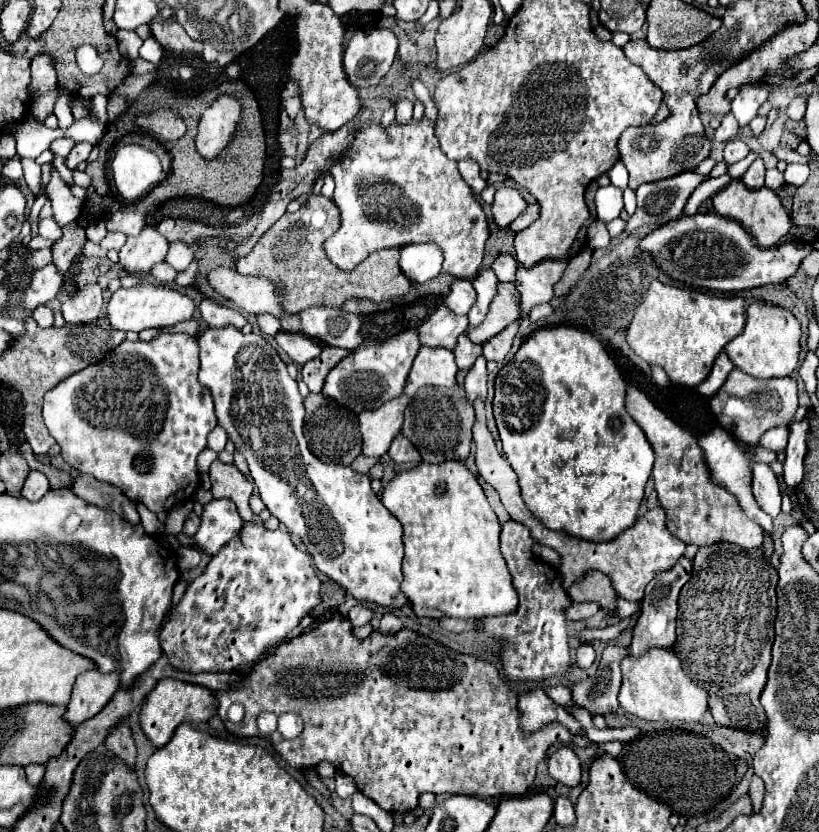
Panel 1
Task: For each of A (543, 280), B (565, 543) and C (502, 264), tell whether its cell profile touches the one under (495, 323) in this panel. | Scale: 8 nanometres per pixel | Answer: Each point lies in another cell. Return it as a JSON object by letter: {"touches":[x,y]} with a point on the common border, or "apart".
{"A":{"touches":[519,298]},"B":"apart","C":{"touches":[507,281]}}

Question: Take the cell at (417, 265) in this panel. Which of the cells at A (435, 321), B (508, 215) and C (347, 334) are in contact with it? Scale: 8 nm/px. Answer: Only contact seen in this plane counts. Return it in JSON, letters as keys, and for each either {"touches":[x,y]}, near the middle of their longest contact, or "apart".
{"A":"apart","B":"apart","C":"apart"}

